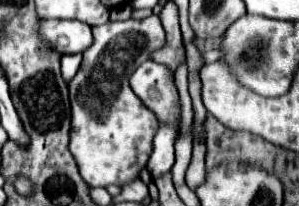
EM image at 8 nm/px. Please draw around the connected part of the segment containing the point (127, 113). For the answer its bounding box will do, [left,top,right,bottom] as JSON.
[69,16,165,186]

